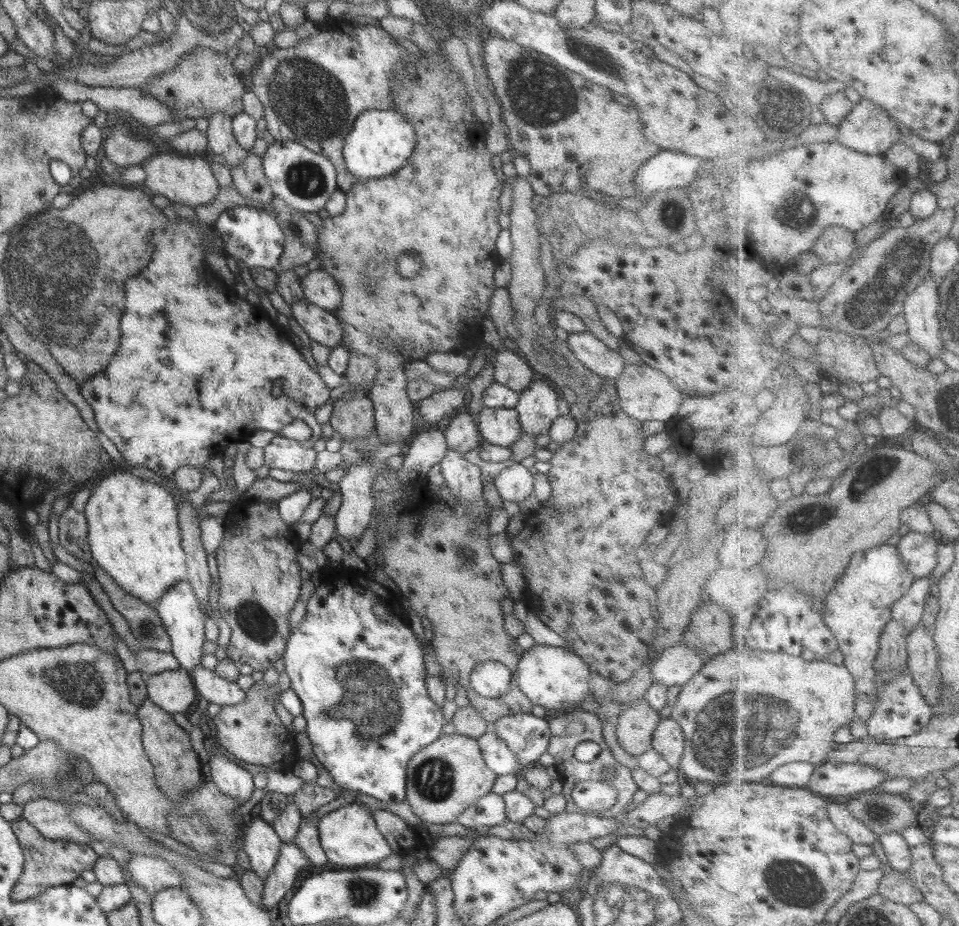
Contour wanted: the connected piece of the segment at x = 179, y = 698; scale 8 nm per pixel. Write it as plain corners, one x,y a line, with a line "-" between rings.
180,668
143,677
148,698
170,715
182,714
196,700
196,689
191,673

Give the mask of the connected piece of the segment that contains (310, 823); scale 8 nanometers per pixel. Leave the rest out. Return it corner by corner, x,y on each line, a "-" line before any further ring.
312,815
303,816
294,840
294,843
304,852
304,856
310,860
312,870
321,869
324,865
329,864
320,844
317,819

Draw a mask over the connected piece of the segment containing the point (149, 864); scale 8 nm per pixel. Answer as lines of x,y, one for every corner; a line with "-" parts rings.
132,855
128,864
123,868
123,875
125,878
125,884
131,880
138,886
145,888
149,894
164,890
165,888
180,887
182,890
185,888
186,880
183,876
186,874
180,874
179,868
174,868
170,863
152,857
146,857
141,855

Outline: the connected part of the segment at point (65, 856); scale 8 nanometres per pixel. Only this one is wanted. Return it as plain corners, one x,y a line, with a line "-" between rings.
23,818
10,821
10,824
19,840
25,858
22,874
19,876
11,894
11,897
16,901
24,901
27,898
36,896
48,887
63,884
70,885
73,880
81,877
83,870
91,870
94,864
98,862
99,856
88,845
60,839
48,840

